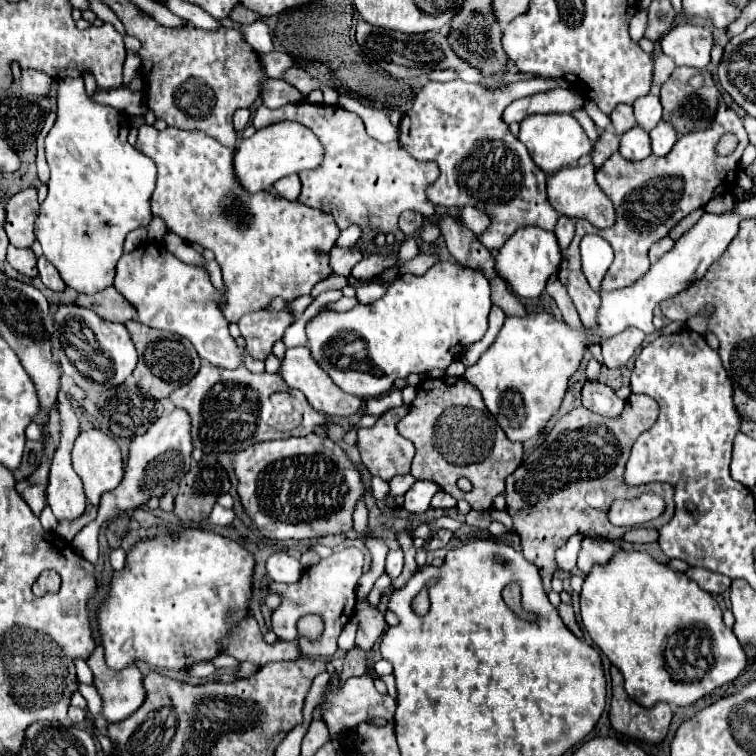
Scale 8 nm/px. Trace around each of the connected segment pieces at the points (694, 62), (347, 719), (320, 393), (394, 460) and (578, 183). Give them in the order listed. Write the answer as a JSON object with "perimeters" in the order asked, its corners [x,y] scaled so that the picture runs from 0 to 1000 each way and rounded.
{"perimeters":[[[[915,30],[894,33],[876,49],[876,67],[886,73],[894,86],[929,91],[939,83],[939,65],[942,44]]],[[[479,893],[479,896],[463,896],[455,903],[450,917],[437,919],[434,930],[429,930],[426,940],[429,940],[429,956],[437,967],[437,978],[444,978],[444,972],[450,967],[468,964],[471,959],[476,959],[481,954],[492,954],[492,951],[519,954],[521,940],[524,940],[524,927],[516,919],[503,919],[495,909],[495,898],[489,893]]],[[[389,459],[389,462],[381,462],[378,464],[378,472],[370,483],[370,496],[373,501],[378,501],[378,507],[394,517],[399,517],[407,528],[407,533],[429,546],[429,549],[437,549],[437,552],[463,552],[463,549],[471,549],[476,546],[479,541],[479,528],[474,528],[471,522],[463,522],[463,520],[455,520],[439,501],[437,496],[421,485],[421,480],[415,478],[413,467],[407,459]]],[[[532,536],[532,538],[524,538],[524,541],[516,541],[513,546],[508,546],[500,560],[489,567],[481,567],[476,565],[474,567],[474,594],[476,594],[476,604],[479,604],[479,612],[484,615],[484,620],[492,626],[492,628],[500,628],[505,631],[508,636],[516,636],[521,628],[534,628],[534,626],[542,626],[542,612],[545,612],[545,604],[548,604],[548,589],[534,581],[526,570],[524,570],[524,560],[540,546],[540,538]]],[[[778,216],[772,221],[767,221],[767,218],[746,221],[746,224],[735,226],[733,231],[725,234],[725,263],[728,263],[730,274],[735,274],[738,282],[757,287],[757,290],[770,287],[770,290],[778,290],[788,300],[802,303],[802,300],[812,298],[815,282],[812,282],[807,263],[802,261],[802,255],[791,247],[786,231],[788,231],[788,221],[783,216]]]]}

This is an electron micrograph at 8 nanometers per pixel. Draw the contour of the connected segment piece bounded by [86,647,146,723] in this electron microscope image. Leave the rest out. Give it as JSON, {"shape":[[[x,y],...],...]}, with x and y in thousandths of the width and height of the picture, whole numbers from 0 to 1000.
{"shape":[[[127,856],[114,877],[124,893],[124,909],[135,922],[135,948],[143,956],[164,954],[190,930],[193,917],[183,882],[167,882],[159,890],[146,890],[135,874],[135,856]]]}

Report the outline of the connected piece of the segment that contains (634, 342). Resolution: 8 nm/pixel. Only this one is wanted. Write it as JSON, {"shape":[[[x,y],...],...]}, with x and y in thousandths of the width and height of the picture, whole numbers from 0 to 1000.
{"shape":[[[828,435],[823,443],[815,443],[812,448],[804,448],[796,454],[796,470],[799,470],[799,483],[807,488],[825,485],[833,472],[841,467],[841,462],[852,454],[852,440],[844,435]]]}

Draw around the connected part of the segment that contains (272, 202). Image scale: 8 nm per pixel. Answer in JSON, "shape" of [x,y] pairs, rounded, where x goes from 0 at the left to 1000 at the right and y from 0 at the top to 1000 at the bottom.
{"shape":[[[198,165],[185,168],[180,197],[198,208],[209,221],[206,253],[198,266],[201,284],[212,287],[225,308],[283,332],[299,382],[291,409],[302,427],[315,427],[315,422],[331,411],[357,409],[357,401],[365,393],[373,393],[376,401],[384,401],[397,390],[407,390],[421,372],[429,372],[439,364],[434,343],[437,329],[450,311],[439,284],[394,266],[381,266],[354,253],[328,255],[320,250],[310,229],[310,197],[291,192],[267,173],[243,173],[233,168],[206,173]]]}

